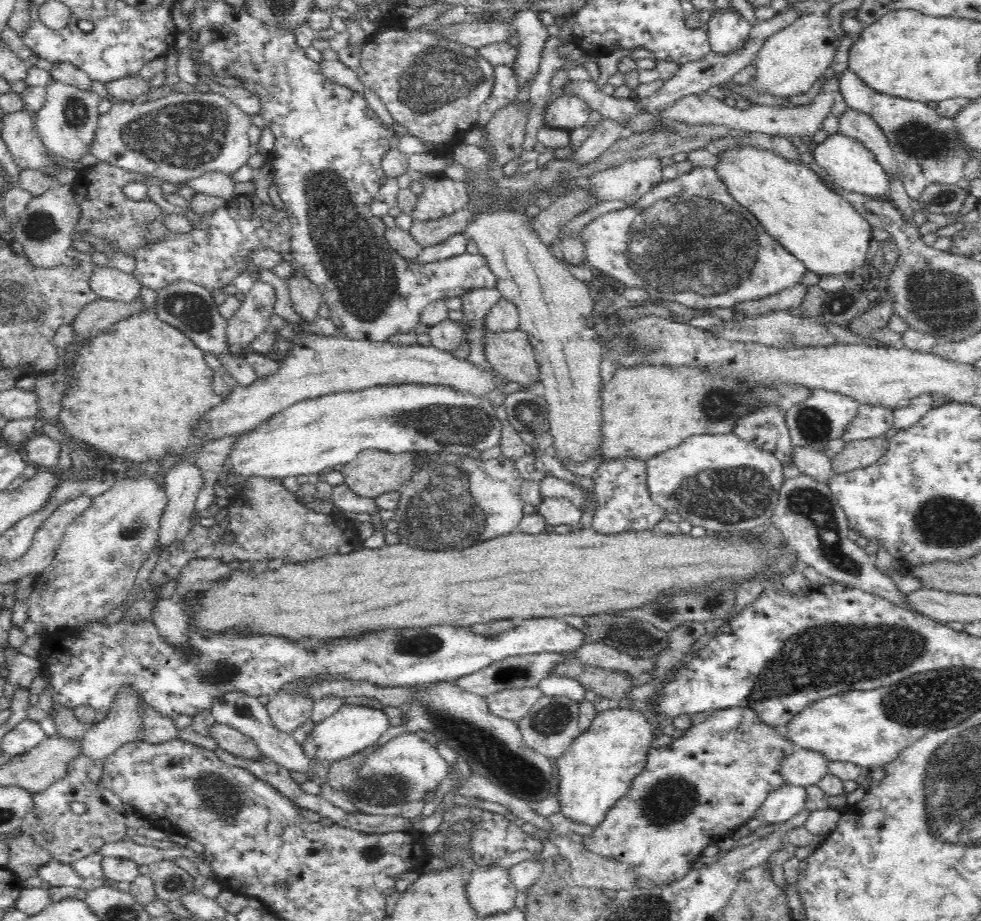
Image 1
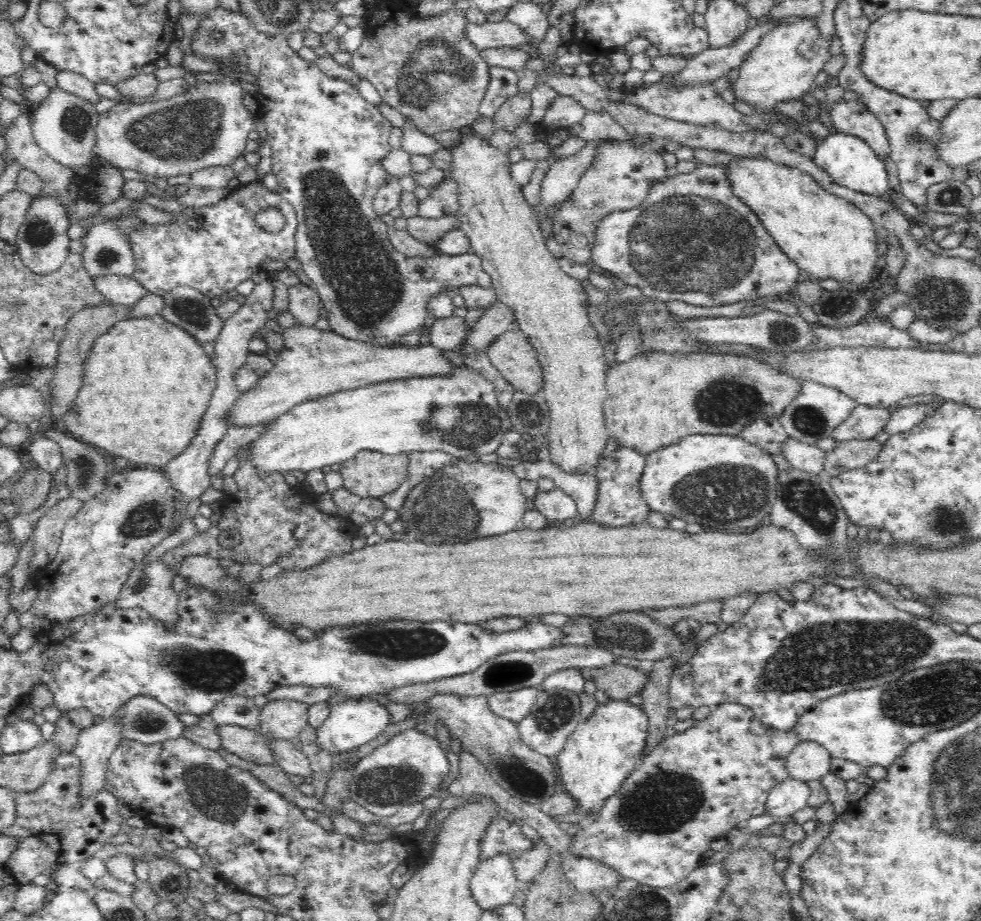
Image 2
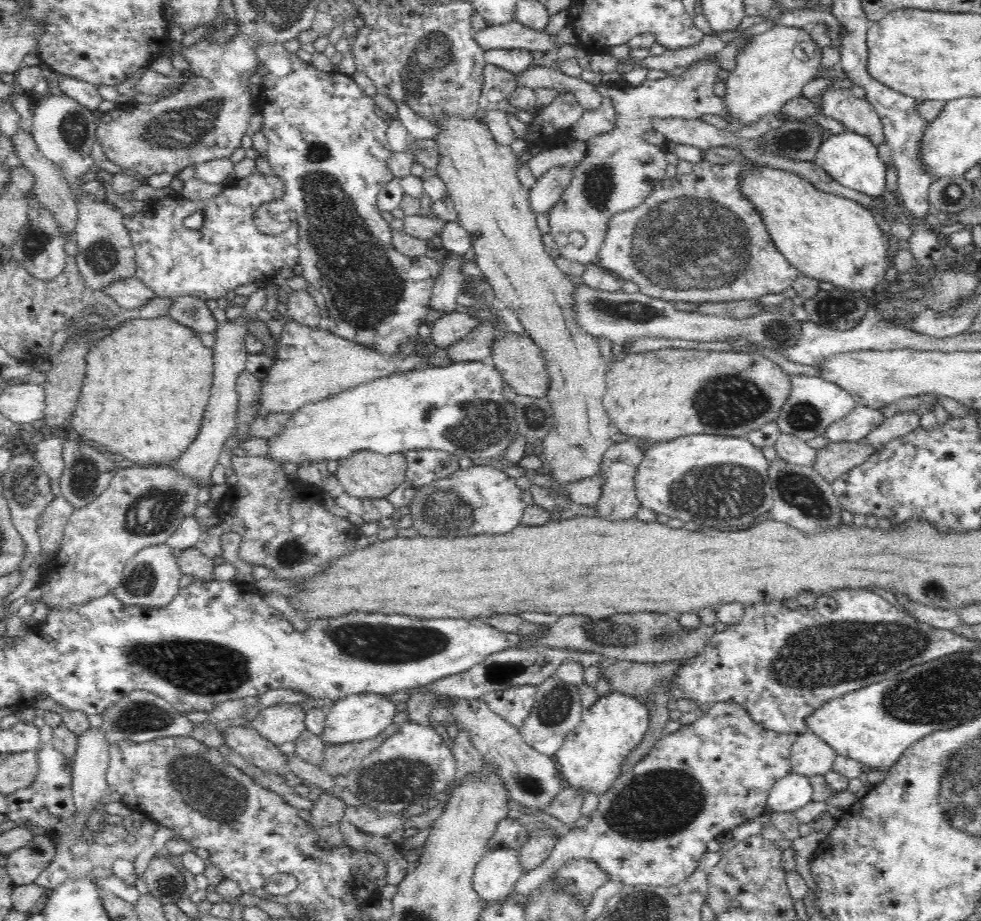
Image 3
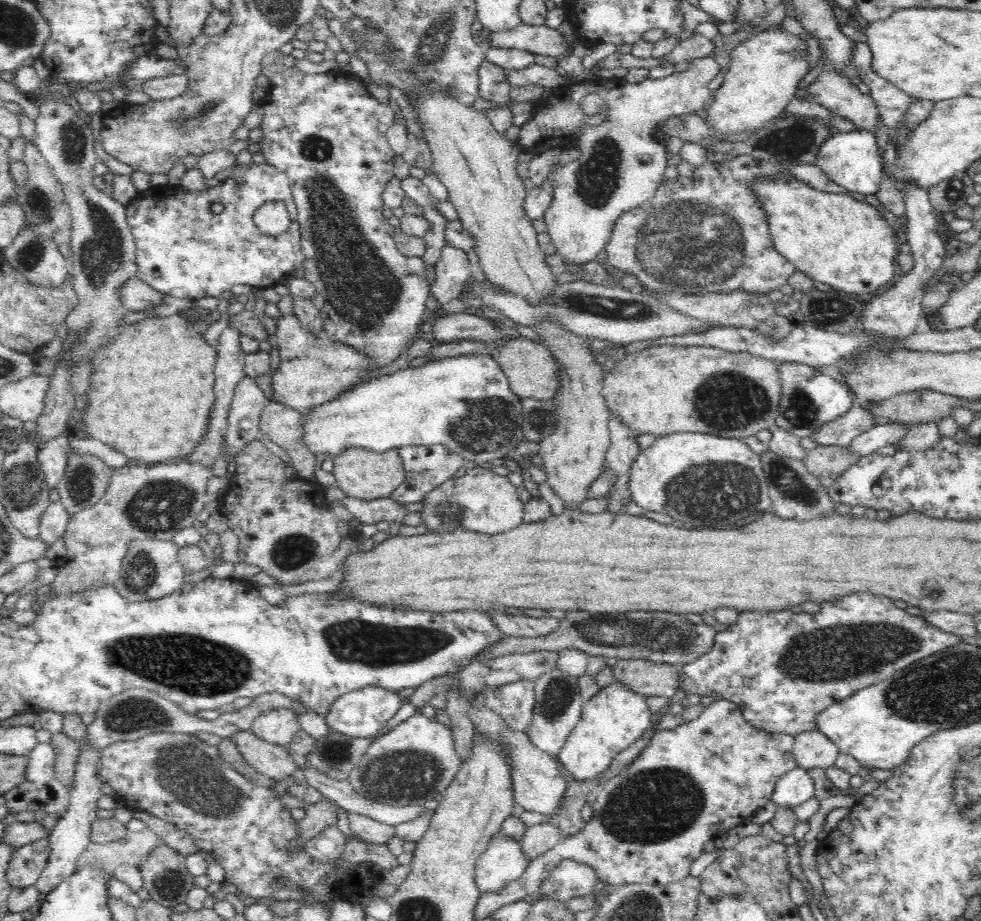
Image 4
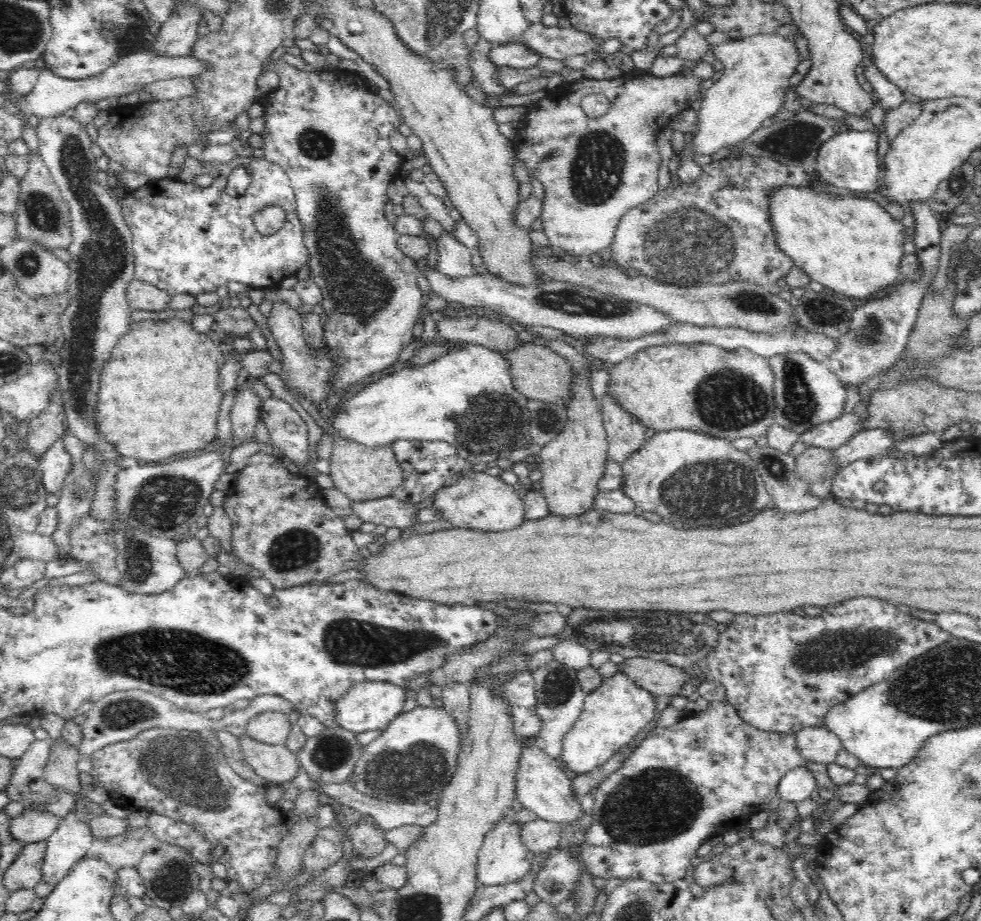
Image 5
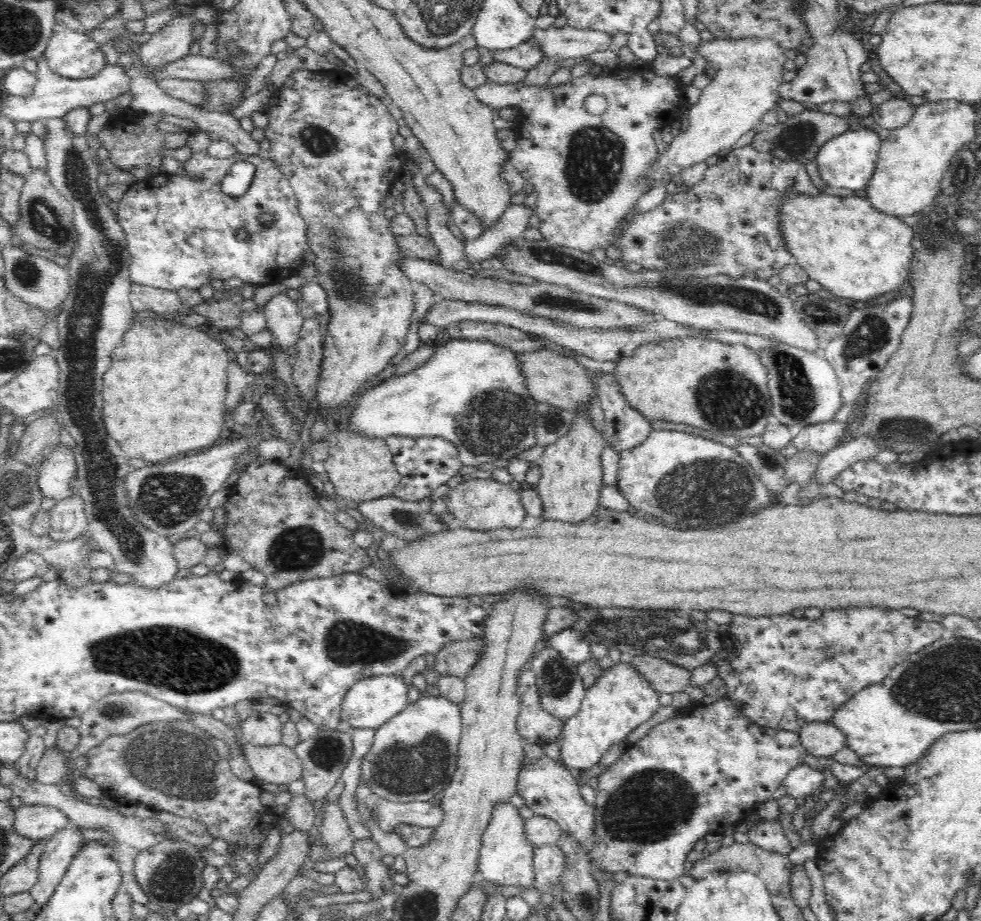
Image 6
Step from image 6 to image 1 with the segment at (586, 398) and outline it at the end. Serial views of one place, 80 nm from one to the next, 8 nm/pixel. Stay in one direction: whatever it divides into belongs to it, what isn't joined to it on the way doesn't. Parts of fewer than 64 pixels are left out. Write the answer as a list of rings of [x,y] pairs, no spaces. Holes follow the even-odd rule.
[[[520,328],[485,336],[485,357],[495,371],[523,386],[538,385],[539,364],[528,335]]]

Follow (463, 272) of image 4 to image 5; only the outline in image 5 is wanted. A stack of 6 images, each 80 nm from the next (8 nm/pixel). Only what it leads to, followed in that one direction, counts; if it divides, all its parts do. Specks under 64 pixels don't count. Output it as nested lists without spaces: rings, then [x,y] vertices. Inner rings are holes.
[[[444,232],[437,238],[438,272],[448,279],[459,280],[476,274],[475,268],[470,261],[468,248],[462,246],[450,233]]]

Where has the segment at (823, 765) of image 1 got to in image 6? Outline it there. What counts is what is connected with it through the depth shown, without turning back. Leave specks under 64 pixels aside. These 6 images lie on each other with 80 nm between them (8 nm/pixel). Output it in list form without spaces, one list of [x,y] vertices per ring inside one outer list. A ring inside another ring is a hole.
[[[810,722],[798,735],[807,755],[816,758],[835,758],[846,747],[844,735],[831,722]]]

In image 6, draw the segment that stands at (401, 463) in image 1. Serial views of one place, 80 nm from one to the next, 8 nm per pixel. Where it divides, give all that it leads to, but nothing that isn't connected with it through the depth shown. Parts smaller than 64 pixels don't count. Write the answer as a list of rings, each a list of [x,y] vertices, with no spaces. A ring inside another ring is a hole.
[[[348,430],[334,431],[328,435],[329,454],[324,460],[329,480],[335,486],[337,496],[361,503],[393,494],[402,475],[396,468],[392,451],[385,440],[364,438]]]

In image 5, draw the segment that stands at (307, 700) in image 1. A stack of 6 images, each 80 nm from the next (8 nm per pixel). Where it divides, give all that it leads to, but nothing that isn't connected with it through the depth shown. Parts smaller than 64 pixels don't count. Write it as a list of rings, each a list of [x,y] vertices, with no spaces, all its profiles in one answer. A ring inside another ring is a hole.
[[[263,712],[248,722],[245,734],[260,742],[285,745],[294,725],[295,723],[290,722],[287,712]]]

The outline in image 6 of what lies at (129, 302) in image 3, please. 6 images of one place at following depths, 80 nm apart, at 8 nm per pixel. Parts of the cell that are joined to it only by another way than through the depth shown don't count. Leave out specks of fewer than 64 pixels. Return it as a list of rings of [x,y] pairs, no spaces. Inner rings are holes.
[[[136,283],[131,287],[129,299],[136,314],[142,311],[173,314],[188,312],[189,308],[174,292]]]

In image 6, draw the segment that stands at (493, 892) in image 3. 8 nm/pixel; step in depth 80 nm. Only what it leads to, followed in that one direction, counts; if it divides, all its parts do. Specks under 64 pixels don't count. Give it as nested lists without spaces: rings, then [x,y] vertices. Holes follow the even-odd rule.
[[[512,803],[498,805],[490,826],[484,831],[479,852],[479,880],[498,885],[510,885],[532,889],[534,880],[534,847],[526,840],[525,821]]]

